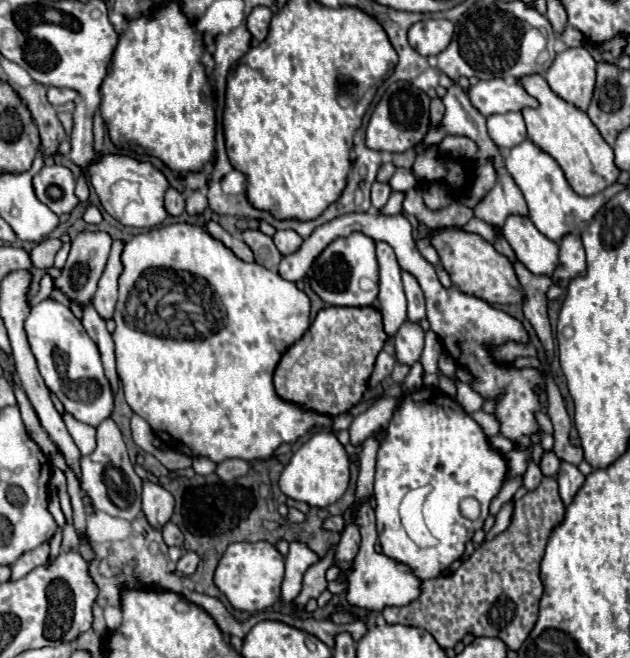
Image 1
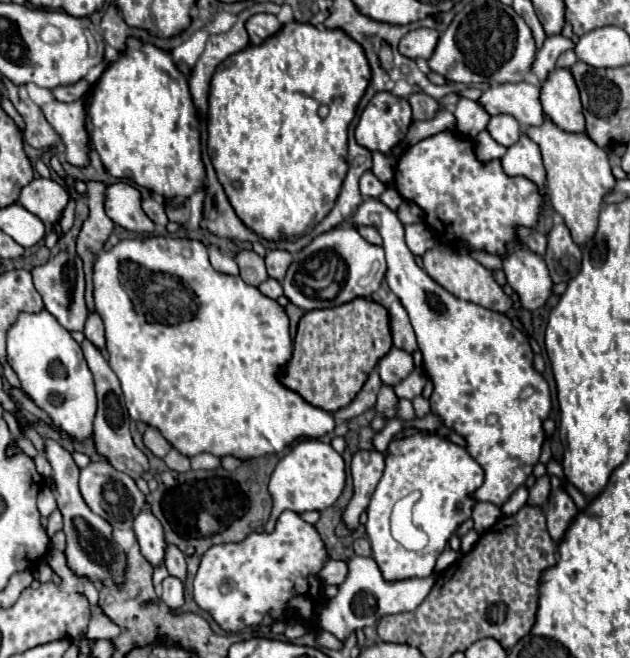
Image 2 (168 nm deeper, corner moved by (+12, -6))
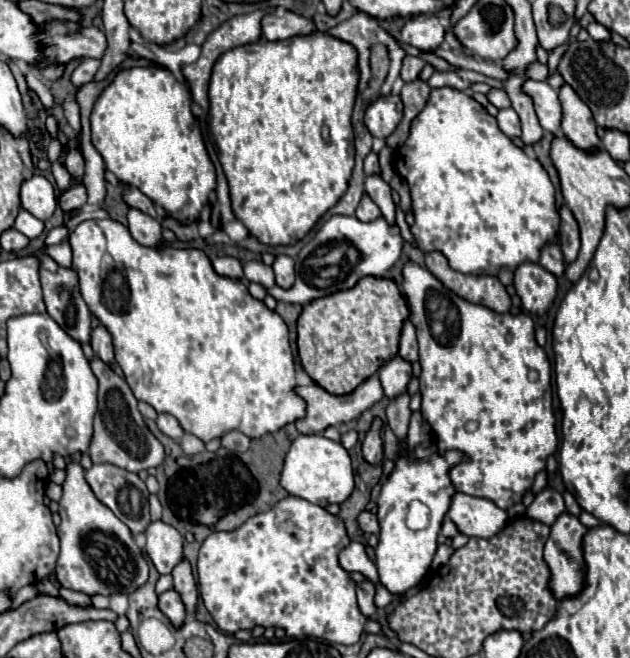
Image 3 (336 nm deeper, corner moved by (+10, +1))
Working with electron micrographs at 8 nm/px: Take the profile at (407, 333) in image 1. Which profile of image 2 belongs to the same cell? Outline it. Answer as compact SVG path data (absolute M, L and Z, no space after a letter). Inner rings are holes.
M392 347L380 361L378 361L378 373L382 383L396 385L400 383L410 371L414 369L414 359L408 351Z

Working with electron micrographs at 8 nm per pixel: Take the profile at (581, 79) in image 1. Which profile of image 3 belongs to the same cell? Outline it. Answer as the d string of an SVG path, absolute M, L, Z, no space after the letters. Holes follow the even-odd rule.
M564 84L558 92L562 102L562 132L564 136L580 150L594 152L602 146L598 134L596 134L596 122L592 118L590 108L574 94L574 90Z

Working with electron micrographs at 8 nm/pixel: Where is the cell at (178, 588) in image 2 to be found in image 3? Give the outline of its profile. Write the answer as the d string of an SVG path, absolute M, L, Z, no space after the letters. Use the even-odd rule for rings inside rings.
M174 588L158 596L158 608L174 624L174 628L180 628L184 624L186 608L184 608L184 602L182 602L180 594Z

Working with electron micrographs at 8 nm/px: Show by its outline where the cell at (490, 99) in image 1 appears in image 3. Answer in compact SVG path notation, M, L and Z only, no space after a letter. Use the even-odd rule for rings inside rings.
M526 80L522 90L532 96L540 126L552 134L558 134L562 122L562 106L558 100L558 90L554 90L548 82L536 80Z

